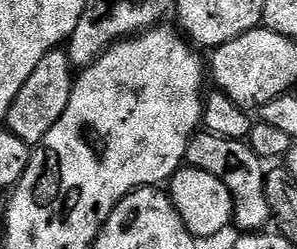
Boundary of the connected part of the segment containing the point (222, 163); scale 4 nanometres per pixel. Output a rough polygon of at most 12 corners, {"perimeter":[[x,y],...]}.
{"perimeter":[[192,135],[187,165],[218,176],[240,232],[260,232],[272,213],[265,159],[247,141]]}

